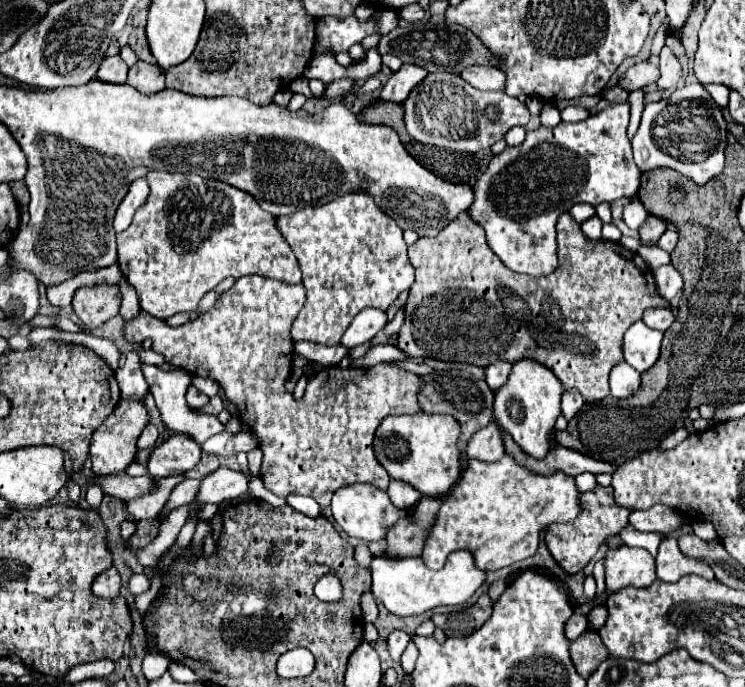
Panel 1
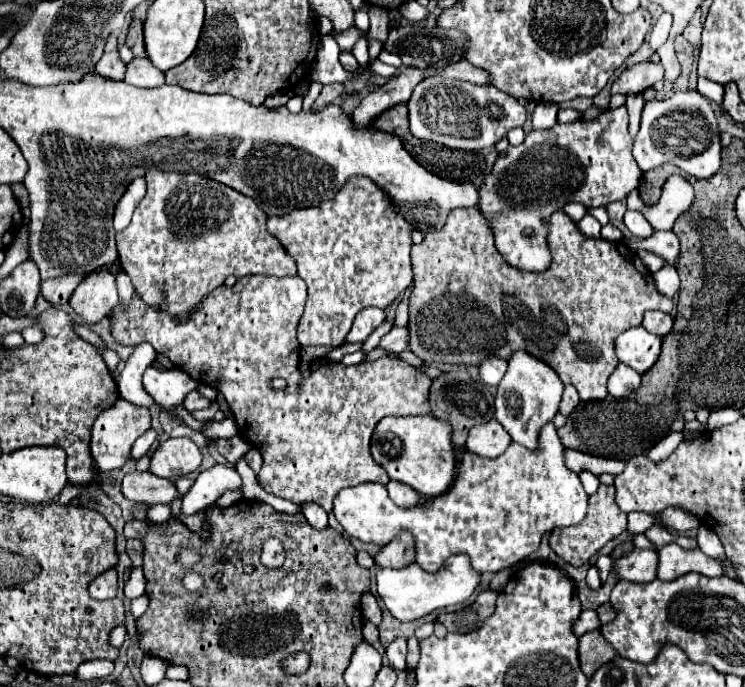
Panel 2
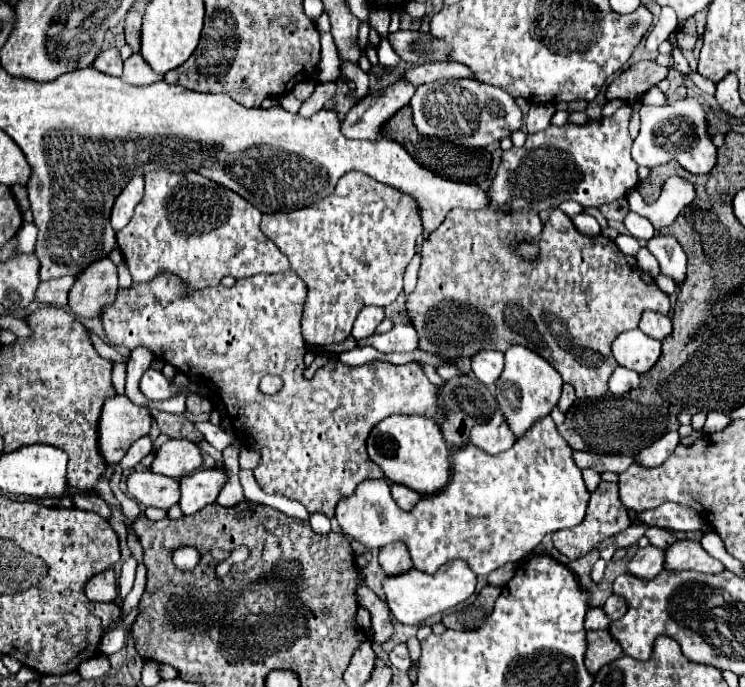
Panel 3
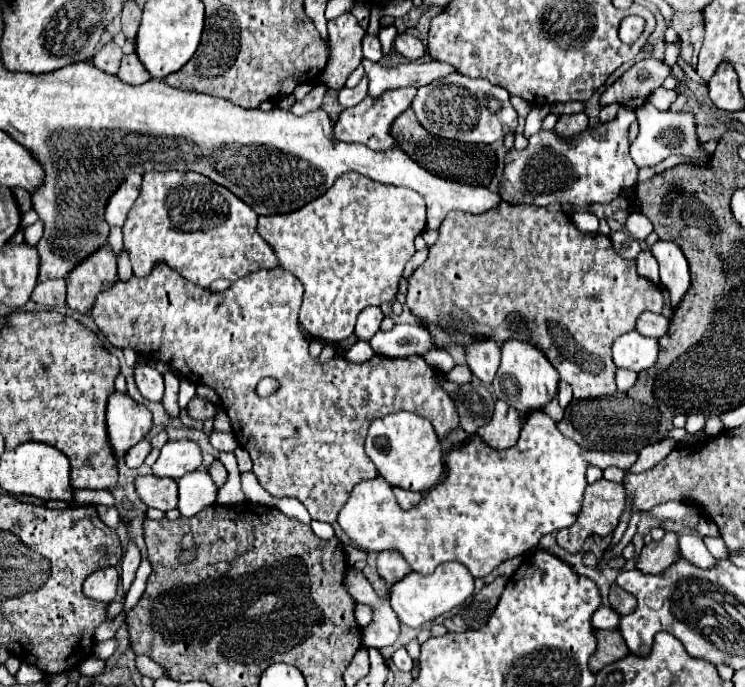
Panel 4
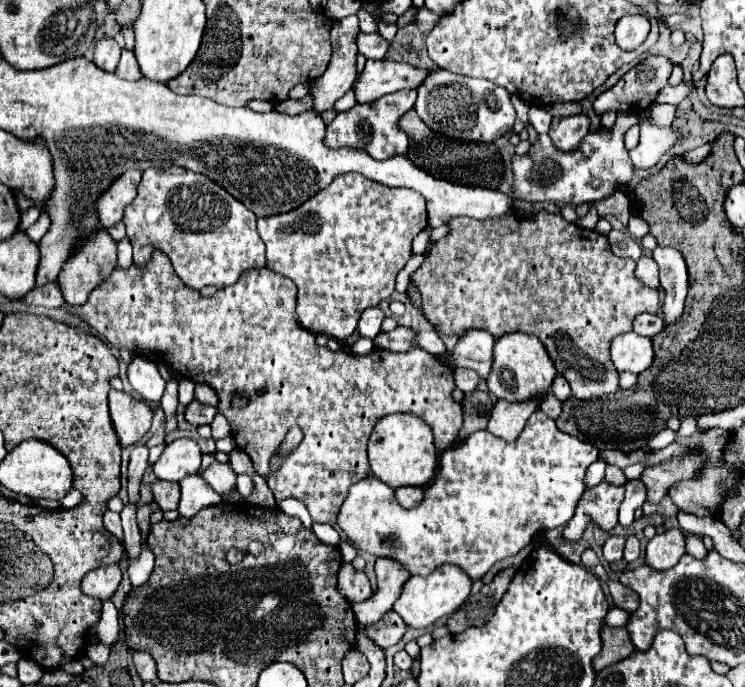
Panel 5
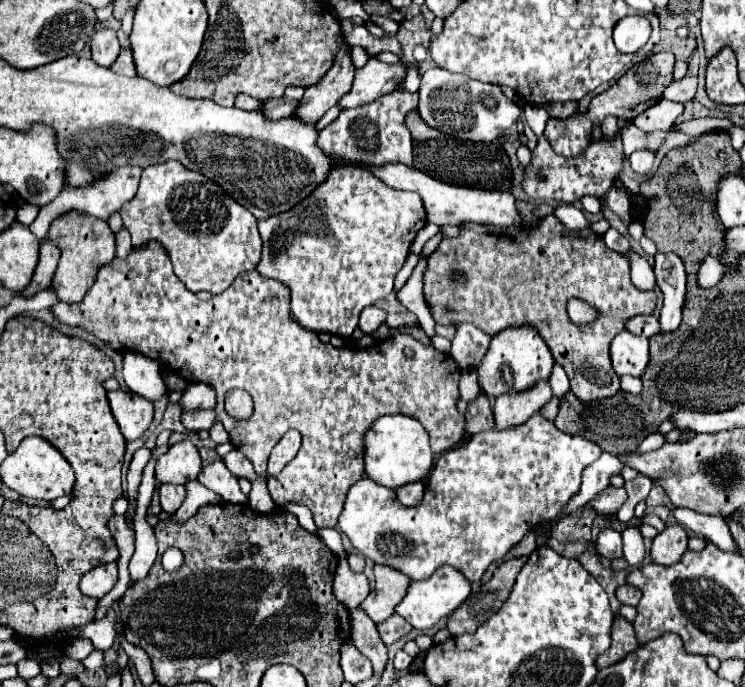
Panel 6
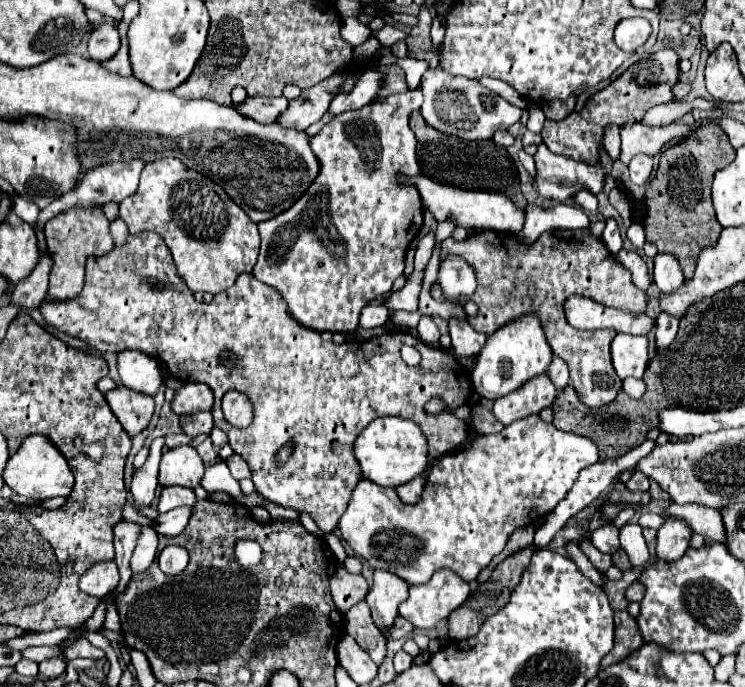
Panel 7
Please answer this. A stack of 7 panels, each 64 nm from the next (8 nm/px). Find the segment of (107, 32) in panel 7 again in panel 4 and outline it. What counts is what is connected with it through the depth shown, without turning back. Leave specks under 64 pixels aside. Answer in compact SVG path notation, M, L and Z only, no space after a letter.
M114 42L104 44L104 46L96 52L96 56L92 58L94 66L100 68L100 70L104 70L104 72L108 72L108 74L116 74L116 72L118 72L120 60L122 60L122 48L116 46Z

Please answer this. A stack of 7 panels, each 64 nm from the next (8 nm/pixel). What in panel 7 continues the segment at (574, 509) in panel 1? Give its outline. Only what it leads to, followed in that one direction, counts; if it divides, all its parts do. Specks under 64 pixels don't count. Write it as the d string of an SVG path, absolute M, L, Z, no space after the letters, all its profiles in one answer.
M540 416L512 422L504 430L512 430L512 436L506 432L476 436L466 448L438 458L428 472L422 500L414 506L404 504L394 488L382 488L362 478L338 524L346 544L372 570L394 572L410 586L428 582L440 568L456 572L466 582L476 580L480 570L504 550L508 536L516 528L534 524L538 516L550 514L572 488L578 472L598 462L598 448L590 438L556 430L552 424L542 422Z

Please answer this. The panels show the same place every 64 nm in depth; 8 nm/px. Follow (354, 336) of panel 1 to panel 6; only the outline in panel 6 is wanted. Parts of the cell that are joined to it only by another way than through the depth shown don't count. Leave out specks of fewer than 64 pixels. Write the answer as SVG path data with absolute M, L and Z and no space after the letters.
M368 306L364 308L364 312L360 314L360 328L364 334L370 334L374 332L382 322L386 320L386 312L376 308L376 306Z

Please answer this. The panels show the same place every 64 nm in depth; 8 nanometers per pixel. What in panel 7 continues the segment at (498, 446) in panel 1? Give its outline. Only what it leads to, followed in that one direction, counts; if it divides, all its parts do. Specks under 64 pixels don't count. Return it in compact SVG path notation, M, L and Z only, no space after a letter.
M548 374L534 376L528 380L528 384L522 384L516 392L510 392L508 396L502 396L494 400L494 416L504 424L512 424L514 420L532 416L542 412L544 408L552 406L556 398L556 386L552 380L548 380Z

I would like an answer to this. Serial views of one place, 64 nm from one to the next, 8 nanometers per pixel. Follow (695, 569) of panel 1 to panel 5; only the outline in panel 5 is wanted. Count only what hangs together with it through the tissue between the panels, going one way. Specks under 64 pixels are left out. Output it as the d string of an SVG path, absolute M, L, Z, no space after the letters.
M688 534L688 536L686 536L686 552L692 554L694 558L704 558L708 550L706 550L706 546L704 546L704 542L702 542L700 536Z

